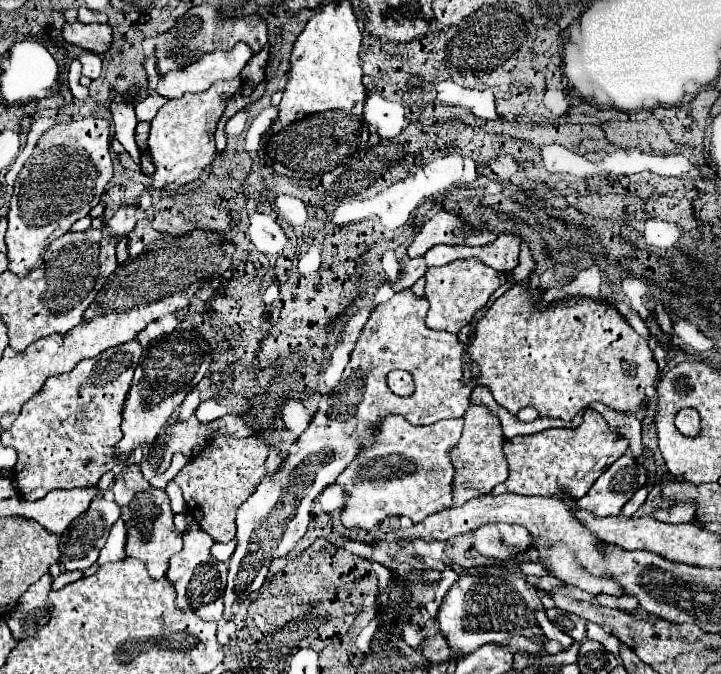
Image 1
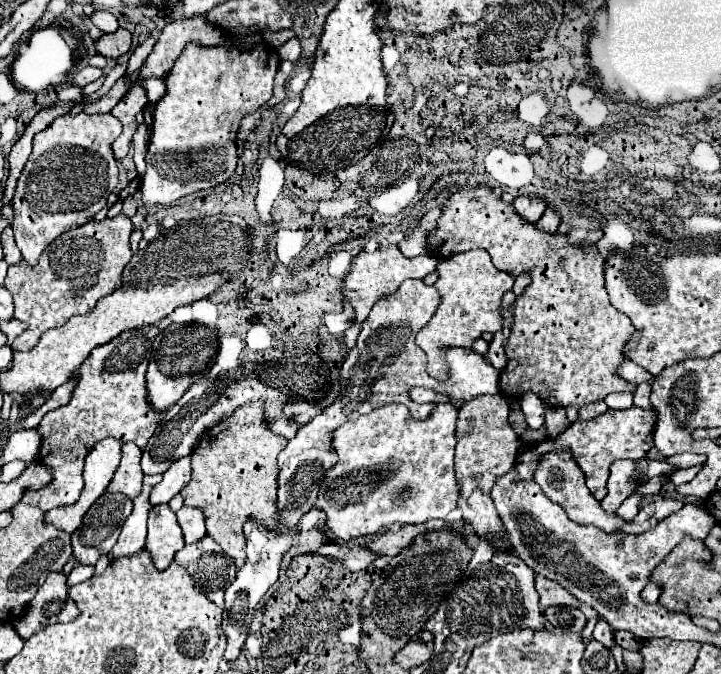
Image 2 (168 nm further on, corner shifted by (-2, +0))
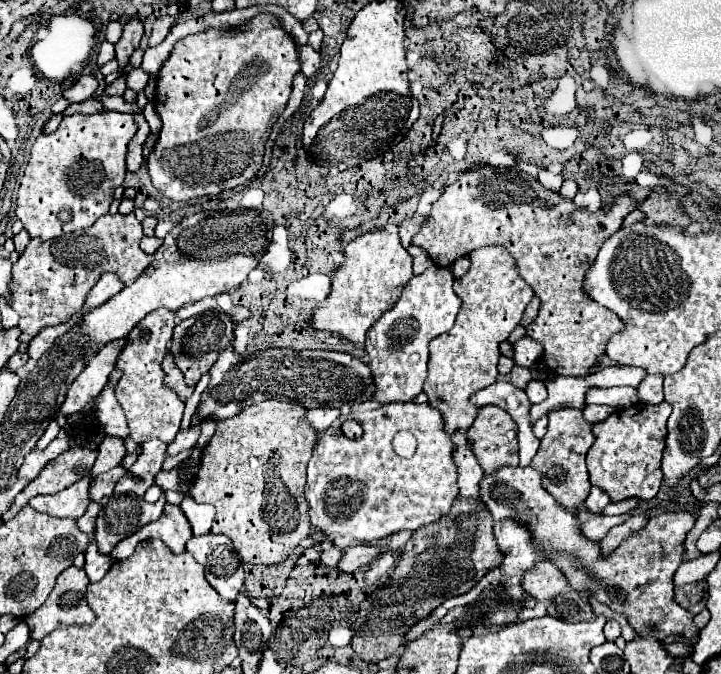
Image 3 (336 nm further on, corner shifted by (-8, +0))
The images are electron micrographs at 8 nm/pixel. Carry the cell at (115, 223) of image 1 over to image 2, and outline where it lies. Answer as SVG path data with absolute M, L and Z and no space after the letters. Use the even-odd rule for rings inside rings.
M187 43L171 71L165 75L165 95L153 111L153 129L145 155L147 173L141 193L145 205L173 203L183 195L225 183L237 167L237 131L241 119L255 113L273 97L273 79L279 53L269 43L253 47L205 47ZM235 151L235 157L229 153Z

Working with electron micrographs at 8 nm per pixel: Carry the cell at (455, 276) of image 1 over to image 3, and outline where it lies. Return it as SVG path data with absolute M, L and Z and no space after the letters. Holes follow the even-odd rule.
M481 247L471 253L469 271L455 279L455 293L459 295L461 309L451 331L439 335L431 341L429 351L429 375L425 379L423 391L429 395L429 405L437 407L445 419L445 431L457 443L455 463L459 469L459 489L463 497L481 499L481 479L483 469L469 449L465 431L477 417L477 407L469 403L471 393L495 383L499 343L509 337L523 317L525 307L533 297L533 289L517 275L515 261L505 247Z

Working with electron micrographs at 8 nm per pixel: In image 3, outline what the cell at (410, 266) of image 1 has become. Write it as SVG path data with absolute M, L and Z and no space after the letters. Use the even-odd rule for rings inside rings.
M373 231L365 233L357 239L353 239L345 247L345 263L335 271L333 283L331 283L331 295L315 309L311 317L311 325L321 331L339 333L341 337L353 341L353 343L365 343L367 329L381 317L383 311L391 309L397 299L401 297L401 291L405 283L413 277L413 257L407 253L407 249L401 245L399 235L387 233L387 231Z

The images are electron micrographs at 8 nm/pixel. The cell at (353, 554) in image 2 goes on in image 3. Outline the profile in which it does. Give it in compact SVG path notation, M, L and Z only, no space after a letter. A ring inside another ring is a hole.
M329 547L329 549L325 549L323 555L321 555L321 563L327 565L327 567L335 567L335 565L339 563L341 555L343 555L343 551L339 551L337 547Z

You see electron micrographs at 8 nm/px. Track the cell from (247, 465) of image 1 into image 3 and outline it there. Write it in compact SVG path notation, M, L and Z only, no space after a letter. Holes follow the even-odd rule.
M267 399L259 405L249 405L239 415L219 421L215 435L203 449L197 483L193 485L191 495L197 503L211 503L215 507L211 533L227 535L233 541L242 563L281 563L311 531L303 489L305 467L317 443L317 431L303 423L303 415L305 409L289 401Z

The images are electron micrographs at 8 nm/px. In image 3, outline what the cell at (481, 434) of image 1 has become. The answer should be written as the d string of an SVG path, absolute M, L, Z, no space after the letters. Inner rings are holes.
M483 405L479 407L477 419L465 433L473 455L477 457L479 465L483 467L485 473L491 473L501 469L501 467L517 467L519 457L517 457L517 423L511 419L507 411L503 411L497 405Z

